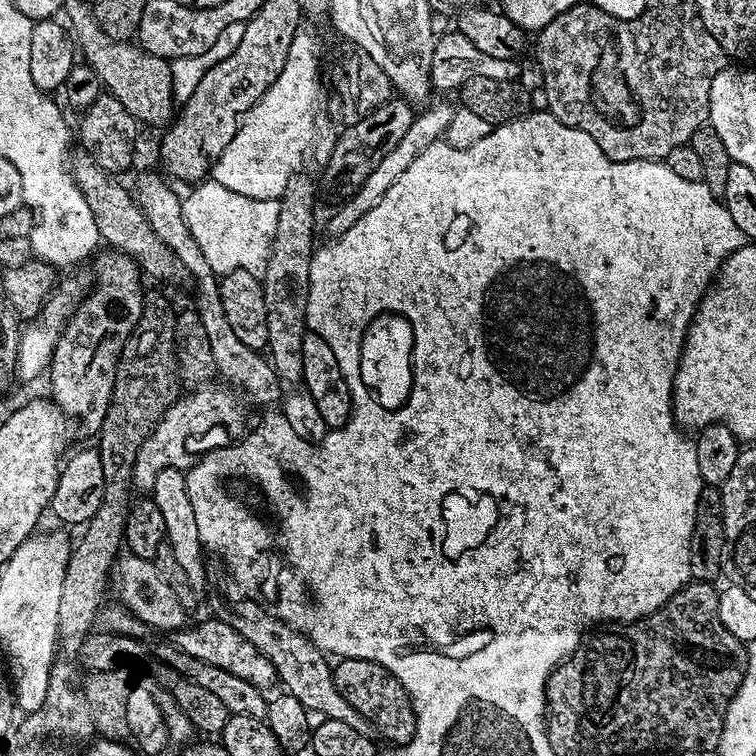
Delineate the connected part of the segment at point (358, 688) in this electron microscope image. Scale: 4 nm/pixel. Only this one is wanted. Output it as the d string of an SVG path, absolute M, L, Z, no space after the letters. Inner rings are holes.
M341 659L332 669L332 681L334 686L338 686L338 694L342 694L342 698L346 698L346 702L350 702L366 722L370 722L373 733L381 741L389 740L393 746L399 746L414 738L416 705L410 702L410 694L406 694L402 682L398 682L386 666L378 666L378 662L369 660Z

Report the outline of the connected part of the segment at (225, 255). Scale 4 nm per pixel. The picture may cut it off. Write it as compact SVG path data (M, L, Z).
M211 178L197 183L193 188L196 189L182 200L184 217L190 234L194 234L194 242L198 242L198 250L202 250L206 262L210 262L210 270L223 274L233 272L235 268L263 265L272 252L279 203L246 198L246 194L226 190L226 186Z

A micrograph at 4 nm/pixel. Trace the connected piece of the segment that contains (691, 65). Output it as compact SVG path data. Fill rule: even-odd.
M581 2L578 6L558 14L558 18L554 18L554 22L541 28L535 37L536 60L540 63L540 76L544 79L544 100L548 103L545 104L547 111L551 112L554 118L558 118L558 122L590 134L590 138L598 142L602 154L606 154L612 160L667 161L670 150L689 143L693 134L709 123L710 86L716 75L726 67L722 46L718 38L714 38L714 34L706 36L706 30L702 32L698 26L680 24L680 28L684 28L686 34L676 32L672 28L678 26L676 22L668 26L668 32L664 30L664 34L658 34L660 38L652 38L660 40L658 44L640 44L640 46L636 44L638 52L634 52L634 48L628 46L626 54L622 54L628 56L632 52L632 60L628 60L628 66L624 66L626 72L606 72L606 70L602 72L598 70L602 68L598 66L600 60L604 60L602 56L604 34L600 34L600 20L598 20L600 16L595 3ZM628 68L630 70L638 68L638 76L634 76L634 72L630 72Z

